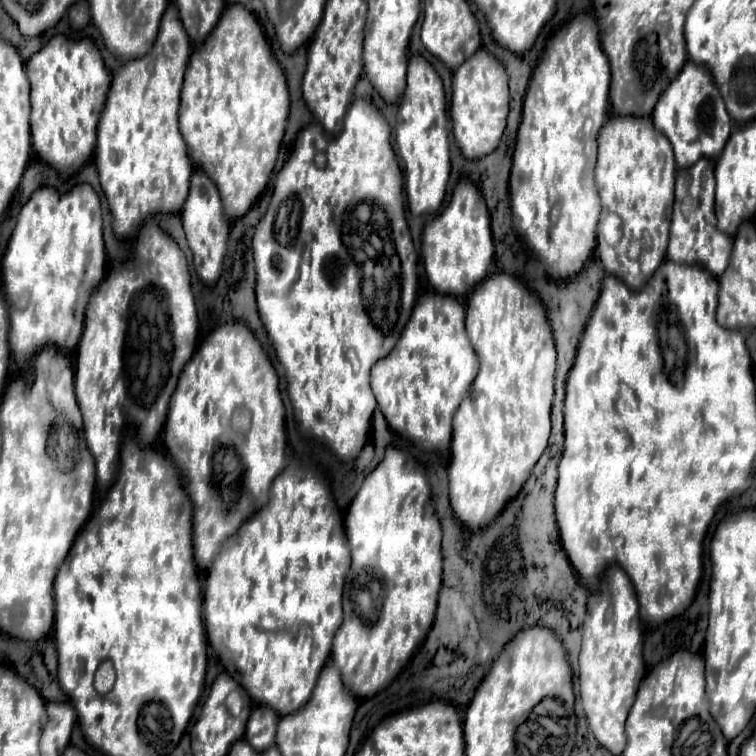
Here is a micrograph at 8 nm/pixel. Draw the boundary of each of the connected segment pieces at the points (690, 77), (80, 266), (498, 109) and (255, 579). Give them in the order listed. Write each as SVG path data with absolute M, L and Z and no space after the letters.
M687 60L683 72L679 72L679 76L675 76L675 80L667 86L667 92L659 96L659 104L653 112L653 124L669 138L677 166L687 168L703 156L717 158L721 154L731 134L733 120L723 104L723 96L719 96L719 88L715 88L715 80L711 80L711 72Z
M41 186L35 190L27 204L21 208L17 226L11 234L5 258L3 258L3 292L11 304L9 312L9 342L17 368L27 368L29 358L43 346L55 344L57 348L71 352L83 332L85 302L91 288L106 275L107 254L103 242L103 218L99 196L93 188L71 188L61 194L55 188Z
M479 48L475 56L463 62L453 74L453 98L451 98L451 122L453 136L467 160L481 158L493 152L505 130L505 120L509 112L509 78L503 62L499 62L491 52Z
M293 464L275 478L269 502L223 544L223 552L207 572L203 612L209 644L249 696L271 706L279 716L295 712L309 700L317 676L331 656L331 640L343 620L341 596L349 564L343 514L329 484L319 474L299 474L299 466Z

